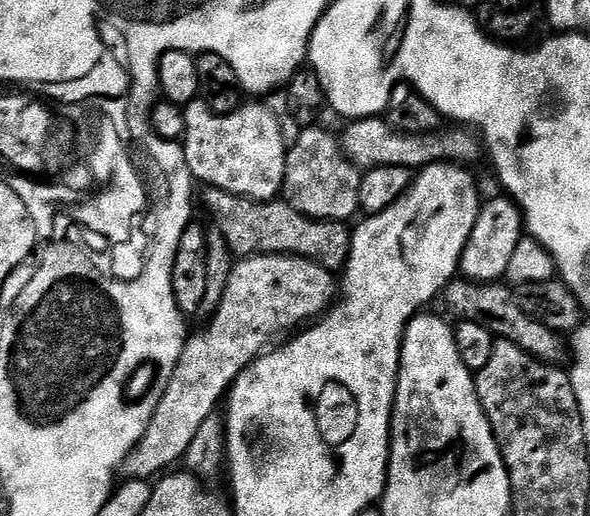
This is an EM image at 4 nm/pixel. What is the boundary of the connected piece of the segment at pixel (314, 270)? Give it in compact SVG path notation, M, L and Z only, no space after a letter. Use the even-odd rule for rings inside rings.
M248 255L240 258L229 273L221 305L214 315L210 316L208 323L211 324L204 331L199 331L196 335L194 332L188 338L177 365L170 368L171 380L168 381L163 396L155 403L155 412L149 421L149 429L145 429L145 437L123 462L122 474L127 474L131 478L128 480L131 481L151 481L162 476L168 469L174 468L171 466L182 460L183 454L189 449L189 444L193 442L193 437L197 437L197 429L201 429L202 423L210 415L216 414L218 407L215 406L218 403L220 406L224 402L236 377L264 354L276 342L274 339L278 335L286 336L318 320L336 302L336 299L336 276L313 259L303 259L299 255Z

